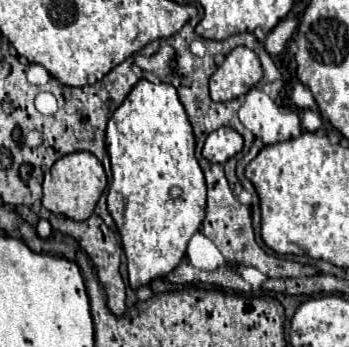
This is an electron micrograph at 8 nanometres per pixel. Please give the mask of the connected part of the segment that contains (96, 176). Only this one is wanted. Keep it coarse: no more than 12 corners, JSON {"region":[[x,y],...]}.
{"region":[[71,152],[44,178],[42,204],[87,220],[107,176],[91,152]]}

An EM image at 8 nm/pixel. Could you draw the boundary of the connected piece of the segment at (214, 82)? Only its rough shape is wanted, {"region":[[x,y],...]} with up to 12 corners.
{"region":[[237,46],[209,80],[211,98],[227,102],[263,78],[253,50]]}

